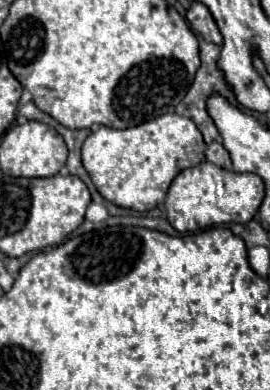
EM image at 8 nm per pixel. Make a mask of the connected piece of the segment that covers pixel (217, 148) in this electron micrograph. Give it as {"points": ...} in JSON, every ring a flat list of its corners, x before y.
{"points":[[211,142,211,146,207,146,205,150,205,156,209,162,221,166,221,168,231,168,231,158,229,158,229,152,223,148,223,144,219,142]]}

